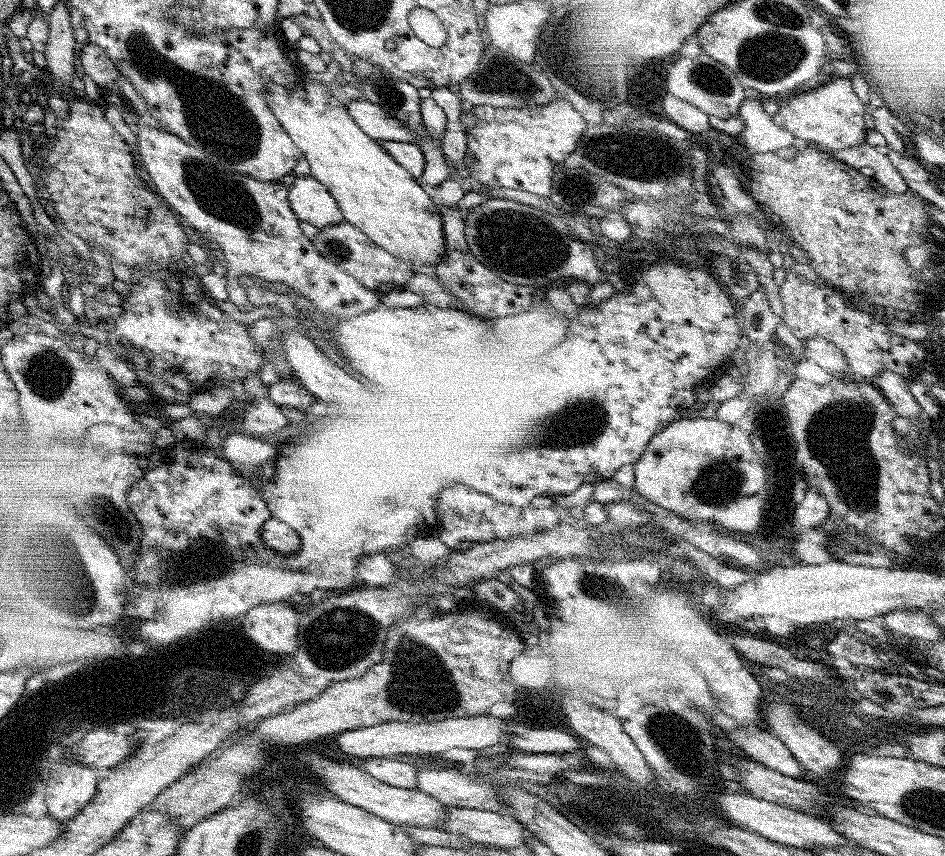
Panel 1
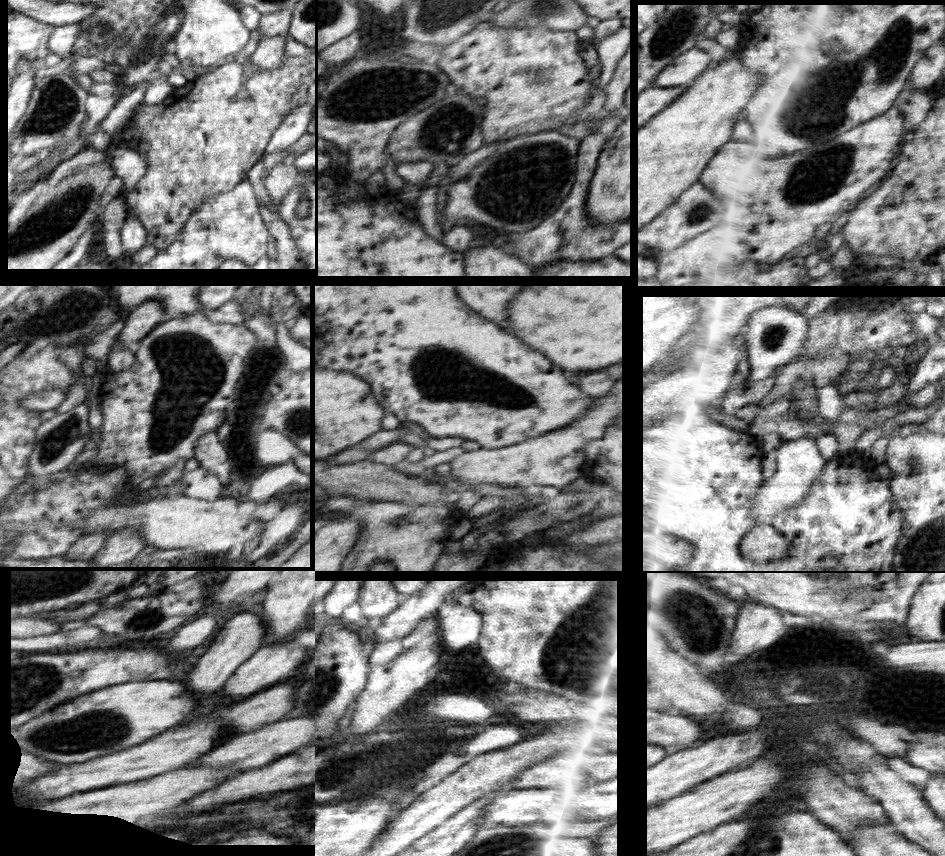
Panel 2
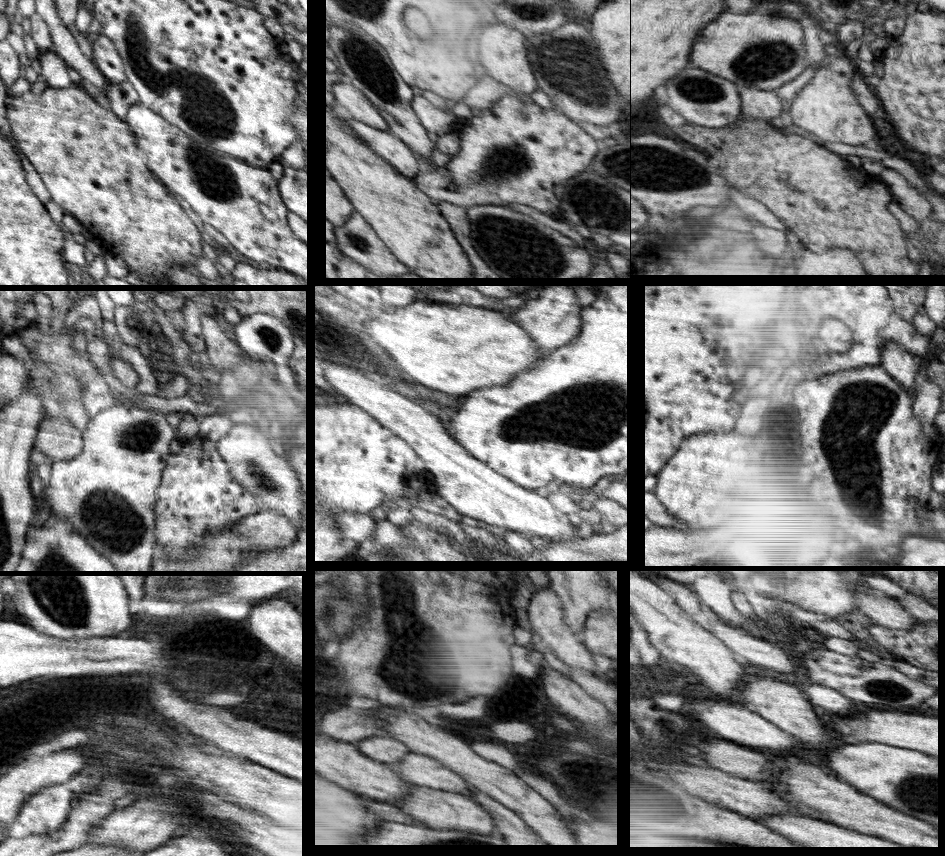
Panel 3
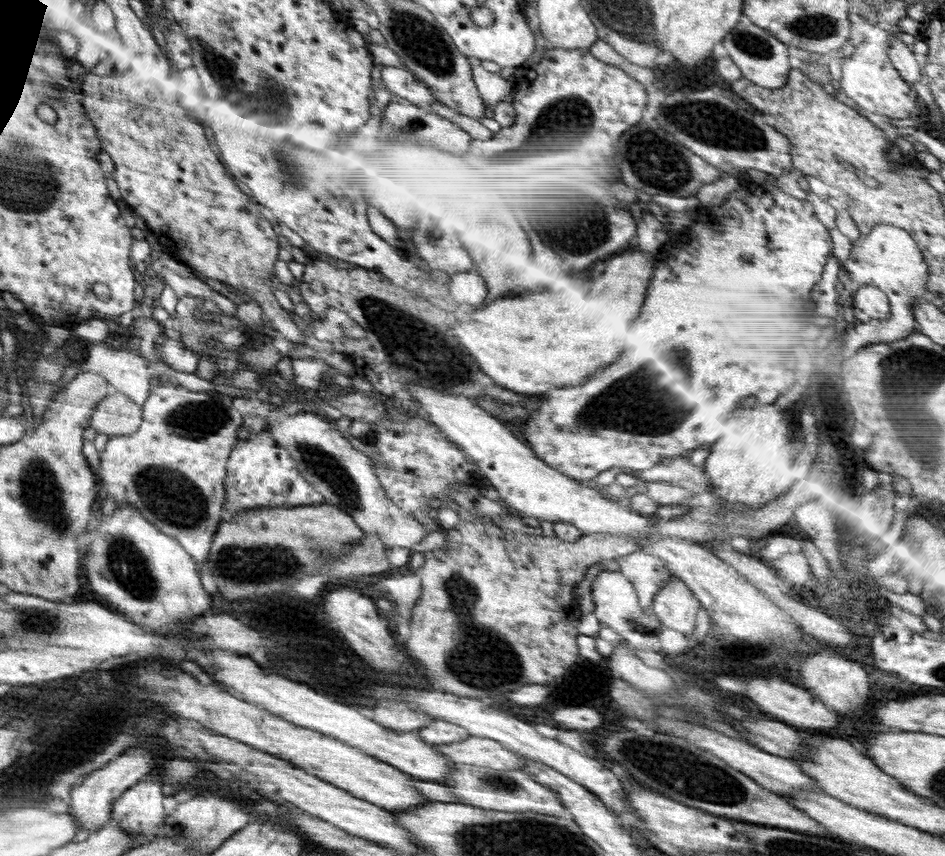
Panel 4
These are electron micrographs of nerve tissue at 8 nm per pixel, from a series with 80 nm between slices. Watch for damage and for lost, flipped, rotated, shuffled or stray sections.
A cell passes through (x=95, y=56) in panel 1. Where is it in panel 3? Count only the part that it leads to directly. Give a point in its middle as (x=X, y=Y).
(x=105, y=56)

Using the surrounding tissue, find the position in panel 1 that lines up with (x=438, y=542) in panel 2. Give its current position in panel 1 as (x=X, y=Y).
(x=555, y=607)

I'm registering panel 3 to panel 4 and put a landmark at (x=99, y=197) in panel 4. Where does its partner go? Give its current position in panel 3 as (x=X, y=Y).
(x=31, y=205)

